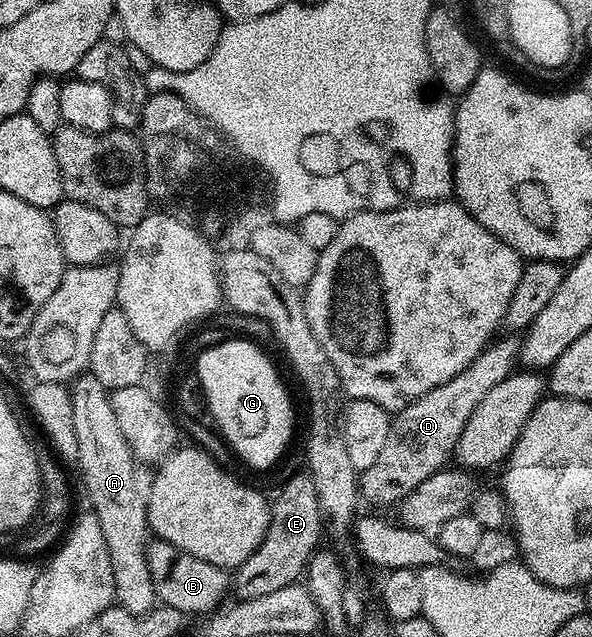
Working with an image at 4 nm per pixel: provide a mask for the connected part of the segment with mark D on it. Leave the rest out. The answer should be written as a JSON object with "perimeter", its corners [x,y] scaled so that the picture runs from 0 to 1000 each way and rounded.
{"perimeter":[[[868,526],[855,527],[861,529],[840,531],[823,542],[777,589],[723,612],[660,656],[644,710],[606,750],[606,769],[617,785],[635,793],[667,794],[762,722],[804,634],[838,601],[850,600],[870,581],[880,534]]]}

